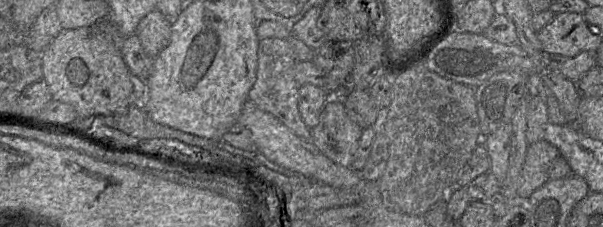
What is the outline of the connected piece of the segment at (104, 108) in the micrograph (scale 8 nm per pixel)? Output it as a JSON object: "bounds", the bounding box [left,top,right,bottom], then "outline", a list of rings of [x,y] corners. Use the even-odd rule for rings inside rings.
{"bounds":[42,26,132,119],"outline":[[[95,26],[62,29],[42,52],[42,70],[53,100],[73,106],[79,119],[112,115],[132,104],[129,68],[113,41]]]}

